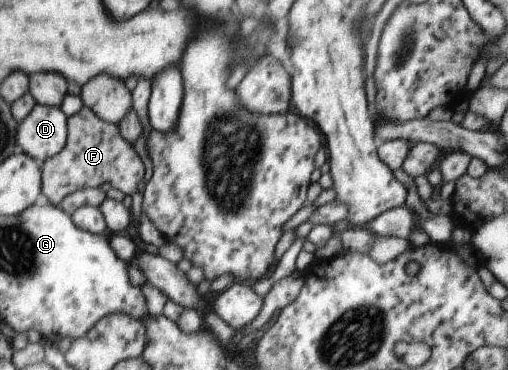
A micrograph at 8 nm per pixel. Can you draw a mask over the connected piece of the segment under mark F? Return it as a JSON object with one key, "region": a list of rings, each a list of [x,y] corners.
{"region":[[[86,105],[68,119],[68,141],[64,151],[42,165],[43,168],[43,194],[52,205],[63,207],[63,201],[72,193],[81,189],[102,187],[102,183],[110,183],[109,187],[118,189],[125,195],[134,196],[134,191],[144,175],[144,165],[140,157],[134,153],[130,143],[119,133],[119,126],[101,119],[93,110]]]}

